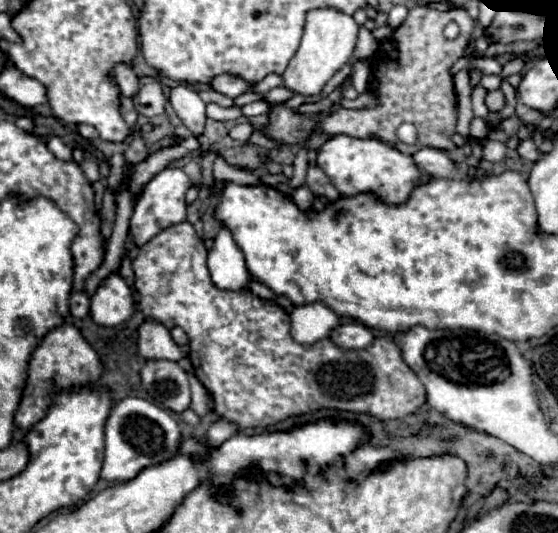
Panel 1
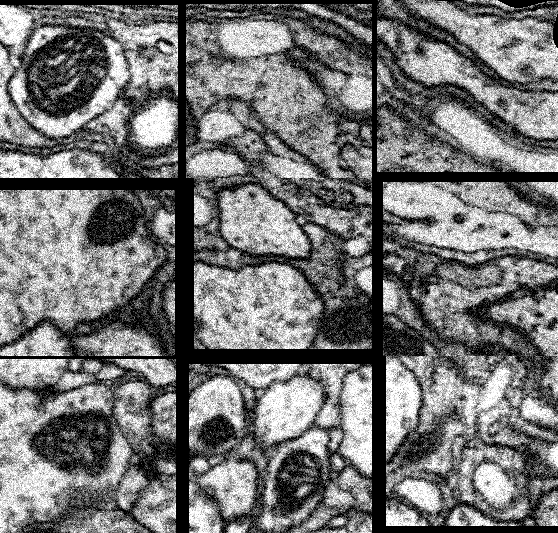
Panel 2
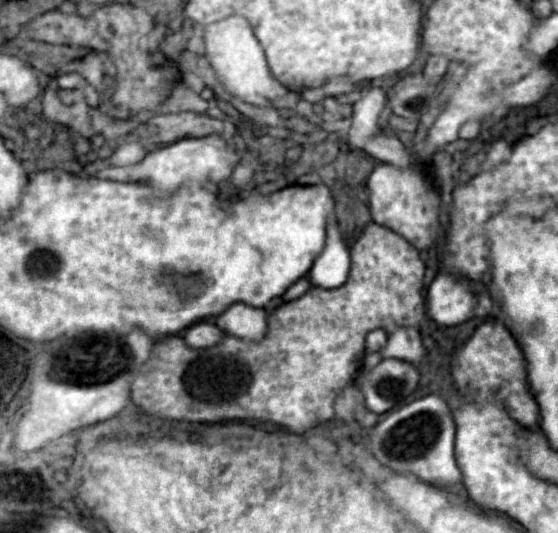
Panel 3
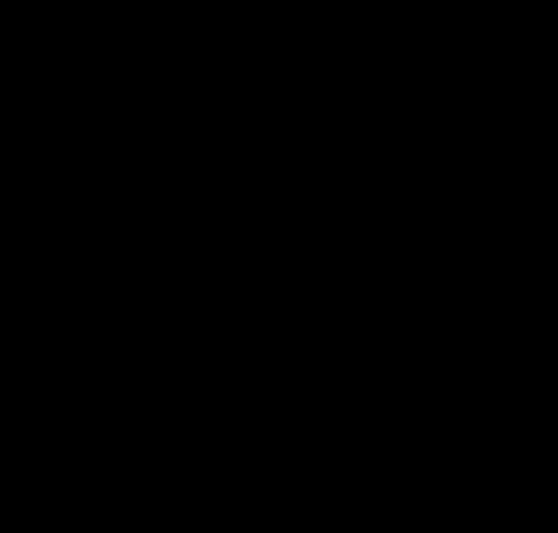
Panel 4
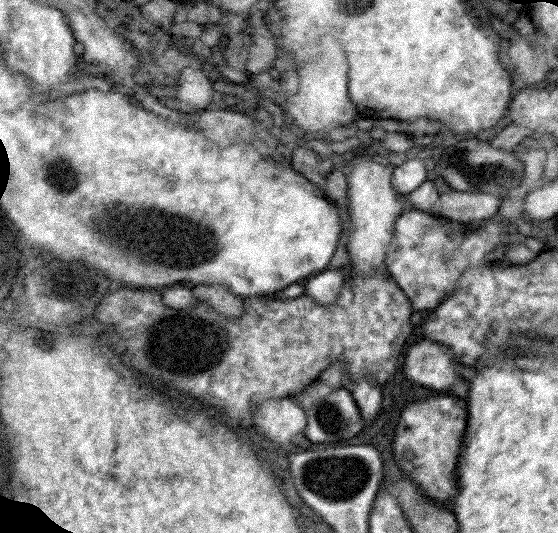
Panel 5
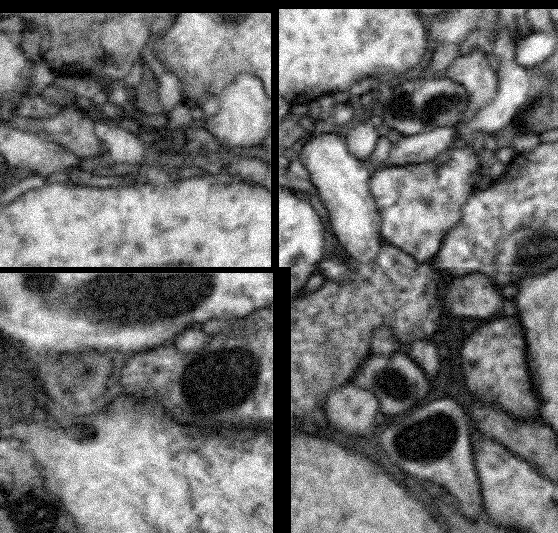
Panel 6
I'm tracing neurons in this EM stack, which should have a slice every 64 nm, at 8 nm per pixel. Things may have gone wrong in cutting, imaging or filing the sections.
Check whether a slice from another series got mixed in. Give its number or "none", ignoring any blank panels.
2

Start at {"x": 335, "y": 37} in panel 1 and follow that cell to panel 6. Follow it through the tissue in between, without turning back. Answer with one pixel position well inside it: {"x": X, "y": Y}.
{"x": 246, "y": 116}

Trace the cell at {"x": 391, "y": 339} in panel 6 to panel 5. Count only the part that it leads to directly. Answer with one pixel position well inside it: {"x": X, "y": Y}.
{"x": 332, "y": 378}

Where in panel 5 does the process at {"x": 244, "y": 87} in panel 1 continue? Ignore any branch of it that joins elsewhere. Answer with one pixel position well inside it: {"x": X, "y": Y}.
{"x": 426, "y": 126}

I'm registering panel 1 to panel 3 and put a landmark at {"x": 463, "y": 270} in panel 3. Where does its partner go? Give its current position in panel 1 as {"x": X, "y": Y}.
{"x": 94, "y": 270}

